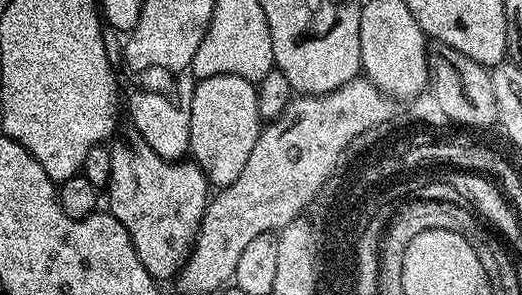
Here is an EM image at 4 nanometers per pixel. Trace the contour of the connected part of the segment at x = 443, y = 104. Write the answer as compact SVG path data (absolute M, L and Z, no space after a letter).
M437 42L427 47L426 61L430 71L429 95L455 125L482 128L485 124L493 125L497 121L496 94L492 90L490 72L483 65L472 62L472 58L460 54L460 50L452 50L452 46Z

